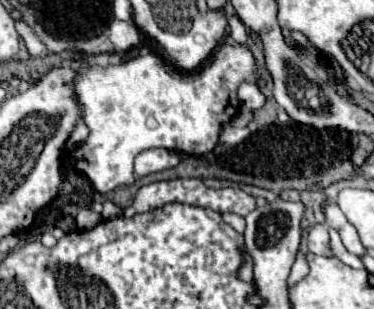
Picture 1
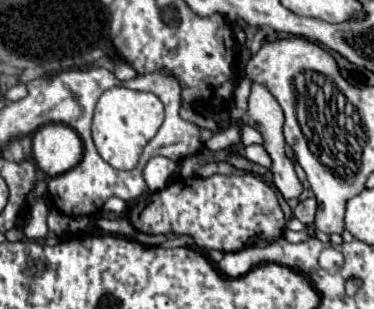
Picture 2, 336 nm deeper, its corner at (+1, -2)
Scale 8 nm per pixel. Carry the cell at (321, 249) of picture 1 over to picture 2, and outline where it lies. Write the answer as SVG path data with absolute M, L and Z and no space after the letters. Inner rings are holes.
M313 197L299 201L297 209L293 211L293 215L305 225L313 225L315 223L315 213L317 213L317 201Z

